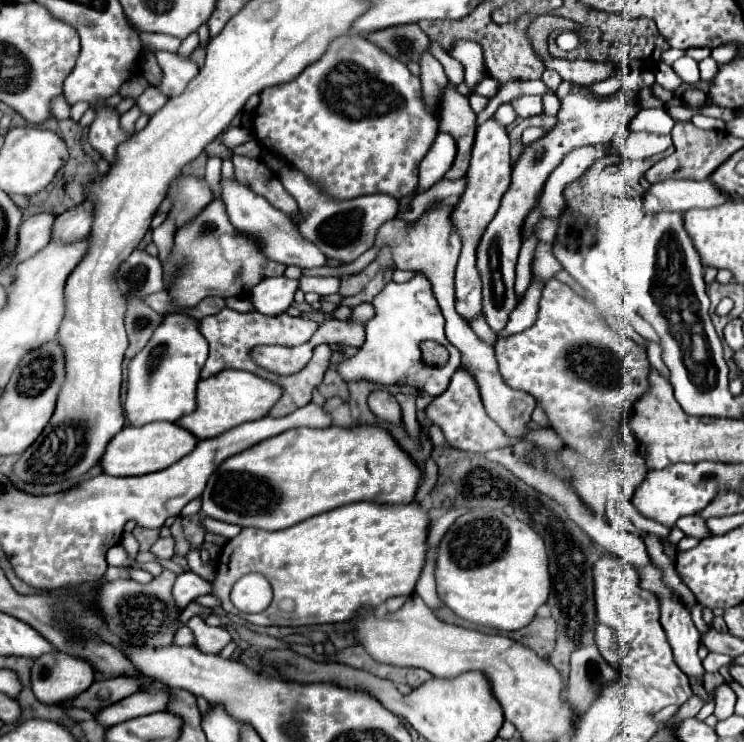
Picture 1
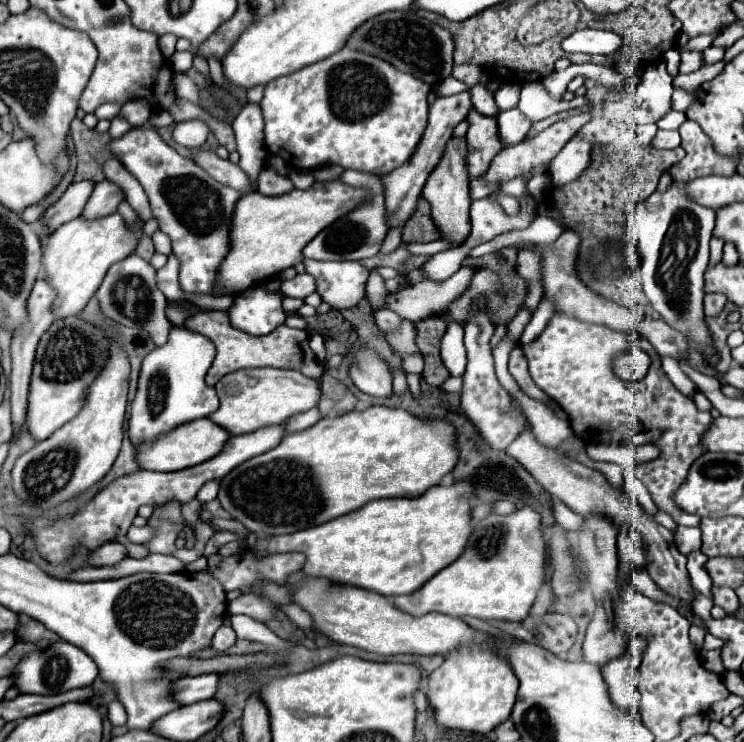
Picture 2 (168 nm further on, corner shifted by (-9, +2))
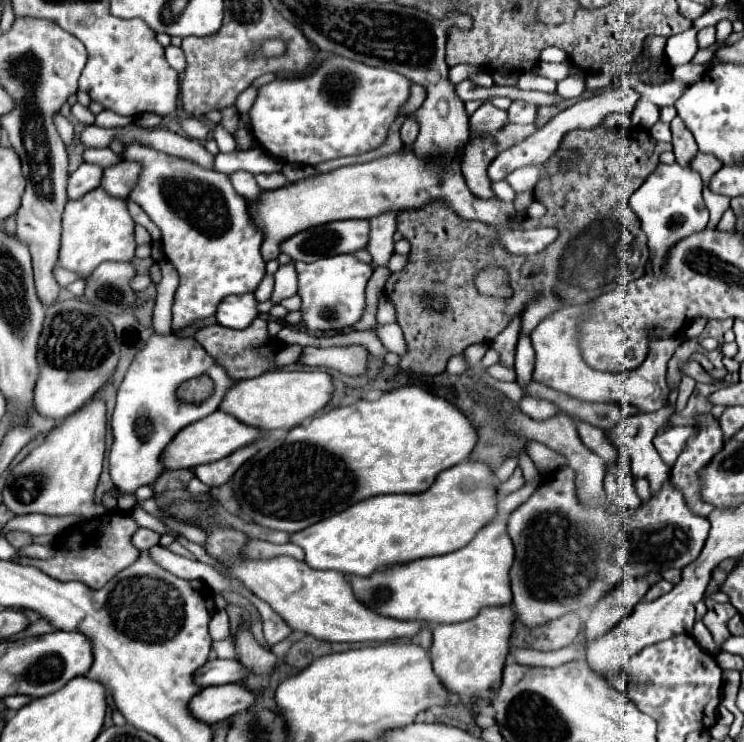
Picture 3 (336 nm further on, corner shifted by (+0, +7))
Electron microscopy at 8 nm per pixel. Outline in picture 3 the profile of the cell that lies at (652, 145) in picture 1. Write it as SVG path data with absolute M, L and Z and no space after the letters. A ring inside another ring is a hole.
M658 121L652 129L650 129L652 137L658 139L658 141L670 141L672 139L672 133L670 133L670 125L664 123L664 121Z

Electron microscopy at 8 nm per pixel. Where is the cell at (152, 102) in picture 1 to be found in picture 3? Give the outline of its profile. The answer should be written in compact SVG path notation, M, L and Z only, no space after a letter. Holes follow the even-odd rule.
M222 125L214 127L214 139L216 139L216 143L218 143L218 147L220 147L222 153L230 153L230 151L236 149L234 137L230 133L226 133L226 129Z

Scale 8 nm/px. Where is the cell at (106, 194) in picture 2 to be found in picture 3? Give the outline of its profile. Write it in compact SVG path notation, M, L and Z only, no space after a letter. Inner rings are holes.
M122 159L120 163L116 163L104 171L100 187L104 187L106 193L110 193L114 197L126 199L130 195L132 187L136 185L140 171L142 171L142 165L138 161Z

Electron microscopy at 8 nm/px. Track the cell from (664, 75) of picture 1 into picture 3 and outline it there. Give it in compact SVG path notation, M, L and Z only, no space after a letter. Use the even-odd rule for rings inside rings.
M708 27L708 29L698 31L698 45L700 45L702 49L704 49L704 47L710 47L714 41L716 41L716 29L714 29L714 27Z

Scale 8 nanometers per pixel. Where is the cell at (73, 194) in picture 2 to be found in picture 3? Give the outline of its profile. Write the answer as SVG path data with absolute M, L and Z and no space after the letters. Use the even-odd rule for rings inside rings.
M82 163L74 173L70 173L68 197L78 199L78 197L86 195L88 191L96 189L100 185L102 173L104 173L104 167L92 165L92 163Z

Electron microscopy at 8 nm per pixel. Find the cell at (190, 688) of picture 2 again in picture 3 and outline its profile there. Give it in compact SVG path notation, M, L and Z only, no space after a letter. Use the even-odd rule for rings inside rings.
M214 659L214 661L208 661L202 669L198 669L196 681L200 687L236 683L248 675L246 671L248 669L238 659Z

